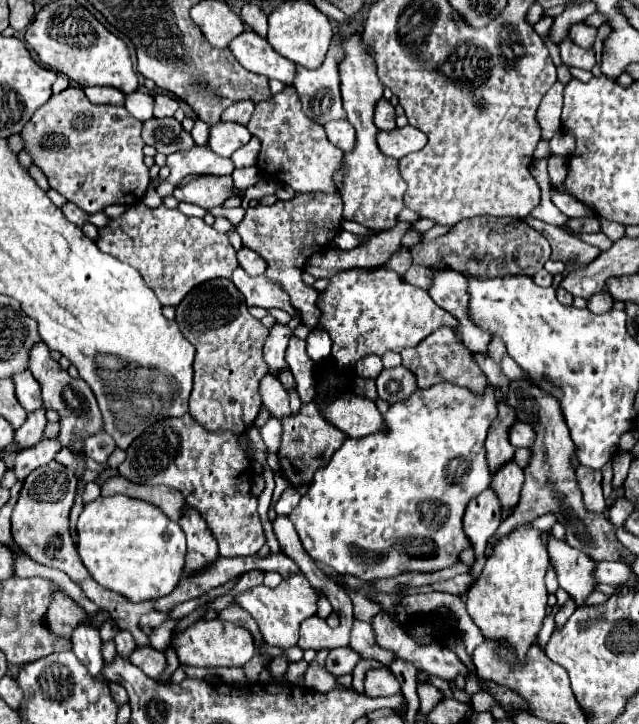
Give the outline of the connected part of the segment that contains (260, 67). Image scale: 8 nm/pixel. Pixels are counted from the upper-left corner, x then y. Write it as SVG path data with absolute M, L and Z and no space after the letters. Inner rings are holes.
M242 31L242 35L234 37L228 47L238 63L258 75L268 79L278 79L284 85L292 85L294 81L294 63L286 57L278 55L266 39L262 39L254 31Z

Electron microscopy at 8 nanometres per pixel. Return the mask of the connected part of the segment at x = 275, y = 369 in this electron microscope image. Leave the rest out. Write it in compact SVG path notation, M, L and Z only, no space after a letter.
M276 323L272 329L270 329L270 335L264 343L264 361L268 365L268 373L278 377L280 371L288 369L288 363L284 359L284 351L288 347L288 339L290 339L290 329Z

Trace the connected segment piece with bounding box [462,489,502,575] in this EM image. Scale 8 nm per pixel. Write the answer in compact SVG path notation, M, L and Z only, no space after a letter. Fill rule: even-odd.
M492 489L482 491L482 495L474 497L468 503L462 529L468 535L474 551L476 551L476 563L470 573L480 575L480 571L484 567L486 541L494 535L500 521L502 521L502 509L500 509L500 501Z

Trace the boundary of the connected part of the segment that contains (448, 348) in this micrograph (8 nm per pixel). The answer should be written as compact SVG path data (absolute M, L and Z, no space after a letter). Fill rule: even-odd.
M440 327L438 331L428 335L418 347L404 349L400 355L402 355L402 365L416 375L416 383L420 389L432 387L440 381L448 381L454 385L468 387L474 393L482 393L482 389L488 383L486 375L480 371L474 357L470 355L470 351L460 343L460 339L456 337L456 333L450 327Z

